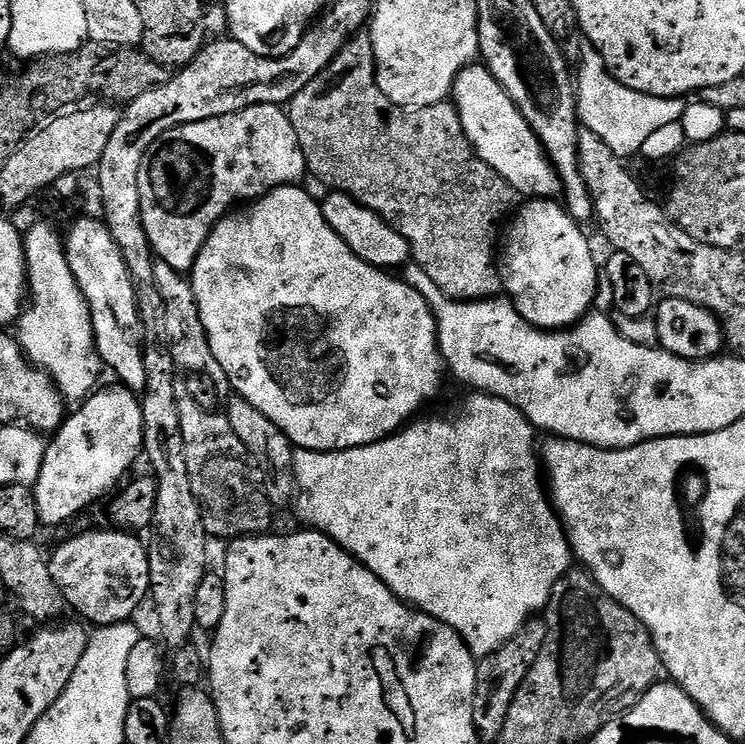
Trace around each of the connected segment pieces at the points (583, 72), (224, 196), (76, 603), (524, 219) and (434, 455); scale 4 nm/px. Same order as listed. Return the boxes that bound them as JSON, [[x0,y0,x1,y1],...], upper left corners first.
[[574,46,686,158],[140,104,306,273],[48,530,152,628],[502,199,598,330],[294,394,574,658]]

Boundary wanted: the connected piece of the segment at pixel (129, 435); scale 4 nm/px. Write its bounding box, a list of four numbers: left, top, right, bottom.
[33,386,144,526]

